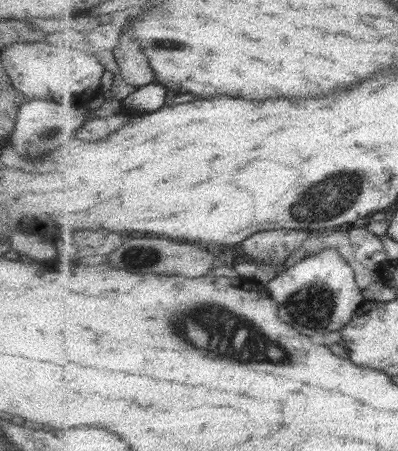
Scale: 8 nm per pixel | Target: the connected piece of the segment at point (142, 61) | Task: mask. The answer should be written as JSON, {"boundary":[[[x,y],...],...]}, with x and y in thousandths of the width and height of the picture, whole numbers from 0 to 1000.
{"boundary":[[[334,42],[309,60],[309,78],[304,78],[304,95],[289,113],[294,122],[294,135],[299,135],[299,149],[307,157],[307,169],[319,184],[329,188],[342,188],[347,195],[359,193],[359,188],[374,188],[394,175],[389,157],[379,153],[374,144],[374,131],[369,122],[359,118],[354,100],[344,91],[334,91],[324,64],[334,55]]]}

